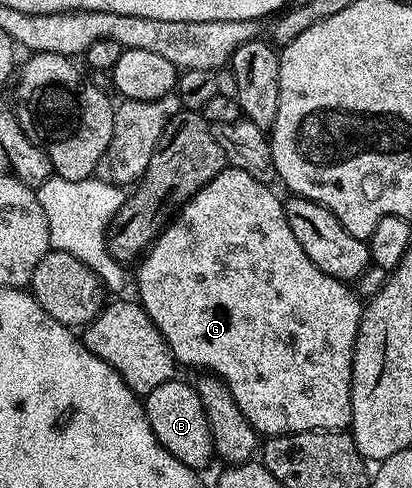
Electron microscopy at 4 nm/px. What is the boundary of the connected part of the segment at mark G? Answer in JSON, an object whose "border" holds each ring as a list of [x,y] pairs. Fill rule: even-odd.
{"border":[[[230,165],[217,173],[213,181],[209,181],[192,199],[178,208],[179,216],[160,230],[154,242],[138,260],[139,272],[135,275],[135,287],[139,290],[137,302],[169,345],[176,364],[200,367],[203,373],[210,373],[227,386],[233,401],[260,436],[295,435],[298,431],[342,431],[351,426],[351,366],[357,333],[363,320],[364,304],[344,280],[334,279],[329,273],[317,269],[313,261],[309,261],[305,249],[301,249],[297,237],[293,237],[293,229],[289,229],[284,200],[279,200],[271,190],[268,184]]]}

